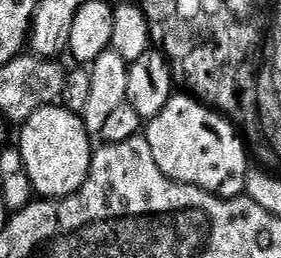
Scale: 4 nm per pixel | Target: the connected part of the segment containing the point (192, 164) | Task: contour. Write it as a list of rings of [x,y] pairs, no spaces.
[[[175,96],[164,104],[164,112],[149,119],[144,126],[144,137],[148,140],[148,148],[152,148],[152,157],[164,172],[174,182],[183,182],[186,186],[195,186],[215,194],[218,198],[237,198],[245,191],[246,174],[251,170],[251,163],[246,163],[246,146],[238,139],[234,126],[217,109],[203,104],[197,97],[181,98]]]

